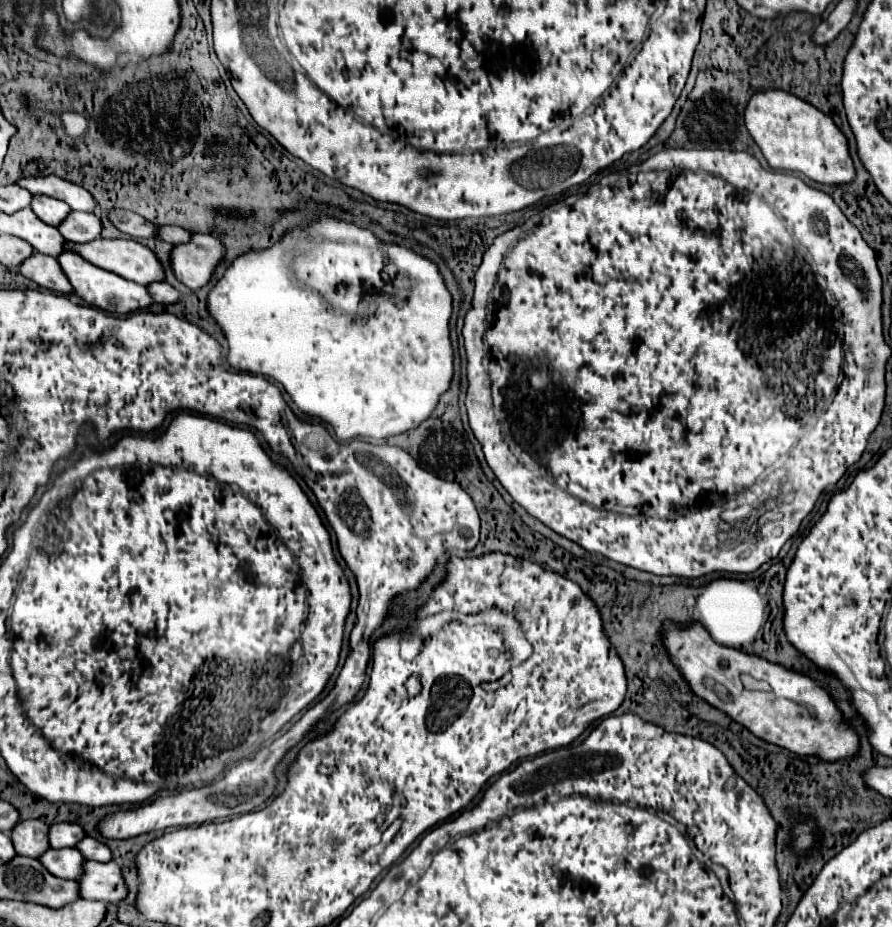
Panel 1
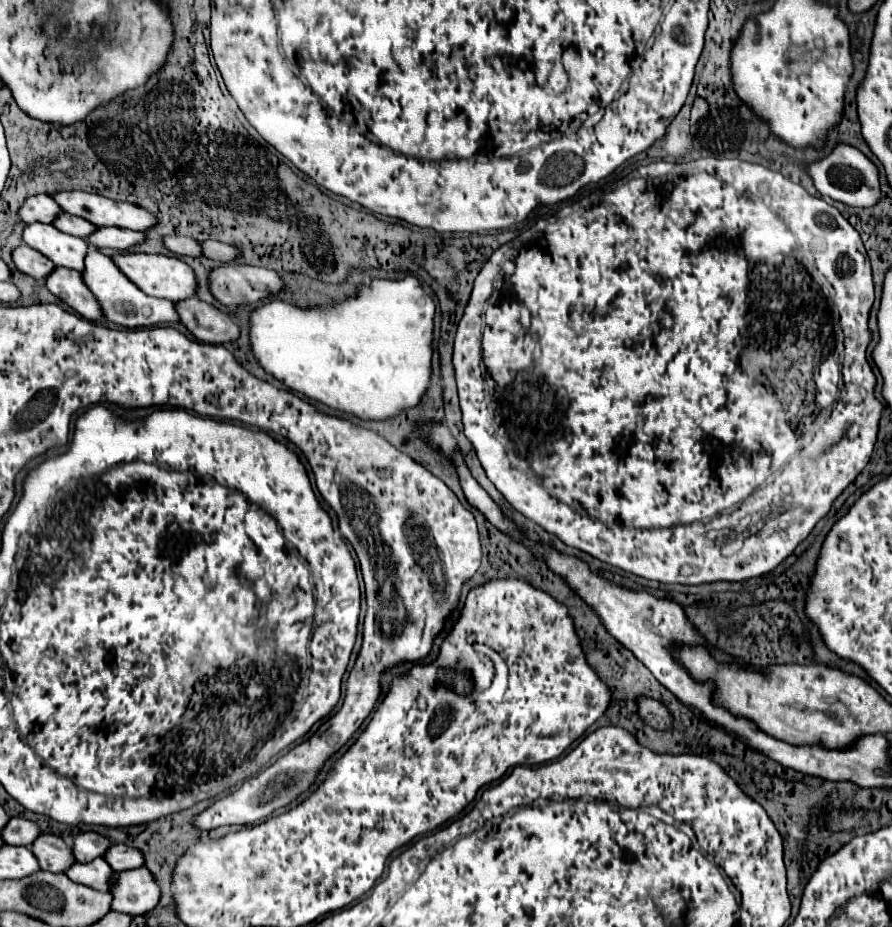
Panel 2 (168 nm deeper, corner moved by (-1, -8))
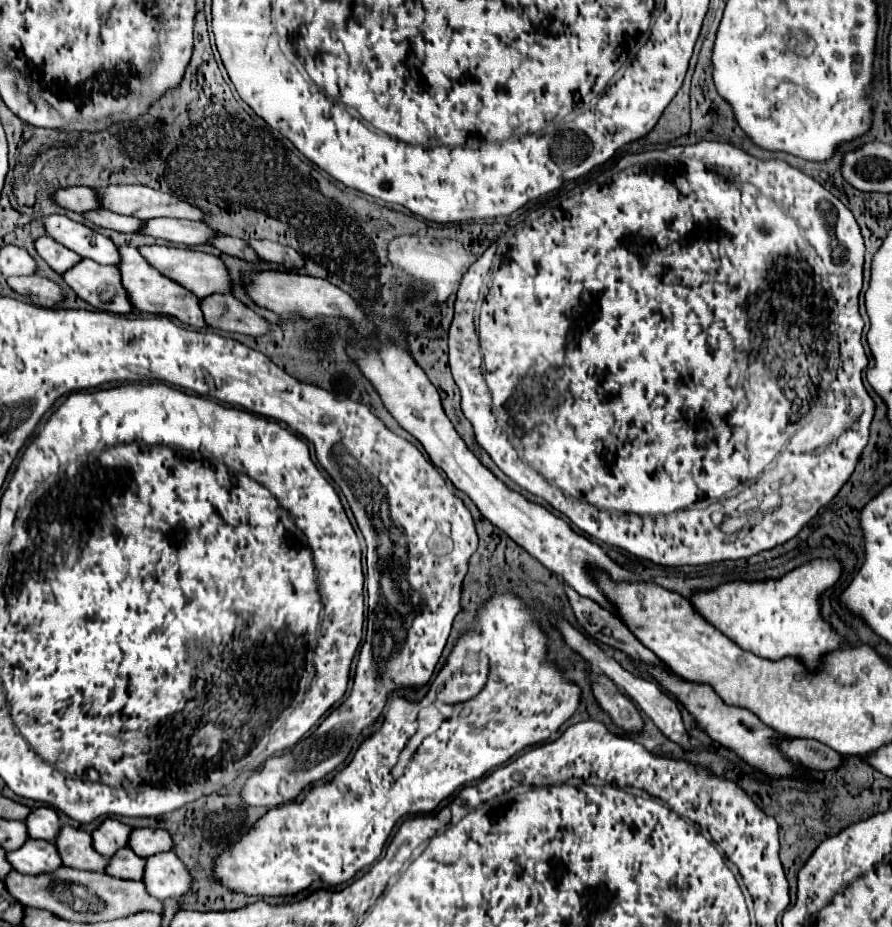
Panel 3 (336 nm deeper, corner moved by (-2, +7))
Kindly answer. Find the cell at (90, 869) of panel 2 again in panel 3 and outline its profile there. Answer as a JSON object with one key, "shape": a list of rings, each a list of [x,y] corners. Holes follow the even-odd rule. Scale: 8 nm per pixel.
{"shape":[[[121,848],[115,856],[109,858],[107,874],[117,878],[129,878],[129,880],[141,880],[145,868],[145,858],[131,852],[131,848]]]}

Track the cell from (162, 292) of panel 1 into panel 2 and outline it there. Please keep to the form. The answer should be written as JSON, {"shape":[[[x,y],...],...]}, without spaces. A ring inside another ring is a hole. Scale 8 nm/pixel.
{"shape":[[[196,297],[174,303],[180,321],[186,329],[204,343],[228,343],[238,339],[240,329],[234,321],[216,307],[198,301]]]}

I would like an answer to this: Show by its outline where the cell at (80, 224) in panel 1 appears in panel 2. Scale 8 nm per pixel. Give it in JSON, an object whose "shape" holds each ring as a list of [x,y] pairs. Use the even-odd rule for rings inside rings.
{"shape":[[[98,227],[98,231],[94,231],[94,235],[86,237],[86,243],[90,243],[90,249],[116,249],[116,251],[124,251],[128,247],[132,247],[134,243],[142,241],[142,233],[140,231],[130,231],[130,229],[122,229],[122,227]]]}

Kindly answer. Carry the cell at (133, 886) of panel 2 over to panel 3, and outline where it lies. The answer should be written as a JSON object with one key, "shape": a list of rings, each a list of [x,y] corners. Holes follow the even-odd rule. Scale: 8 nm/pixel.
{"shape":[[[161,852],[147,858],[143,882],[147,884],[147,892],[151,896],[165,900],[183,896],[191,888],[193,876],[175,852]]]}

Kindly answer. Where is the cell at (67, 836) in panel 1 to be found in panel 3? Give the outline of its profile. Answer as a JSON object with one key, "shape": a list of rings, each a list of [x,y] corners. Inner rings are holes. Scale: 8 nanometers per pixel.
{"shape":[[[105,820],[95,832],[93,832],[93,846],[99,854],[111,858],[119,848],[129,846],[129,836],[133,828],[119,822],[119,820]]]}

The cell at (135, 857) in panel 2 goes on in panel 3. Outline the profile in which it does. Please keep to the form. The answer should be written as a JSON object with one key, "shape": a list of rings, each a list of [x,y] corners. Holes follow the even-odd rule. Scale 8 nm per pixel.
{"shape":[[[137,828],[129,838],[129,846],[135,854],[147,858],[159,852],[173,850],[173,840],[171,834],[163,828]]]}

